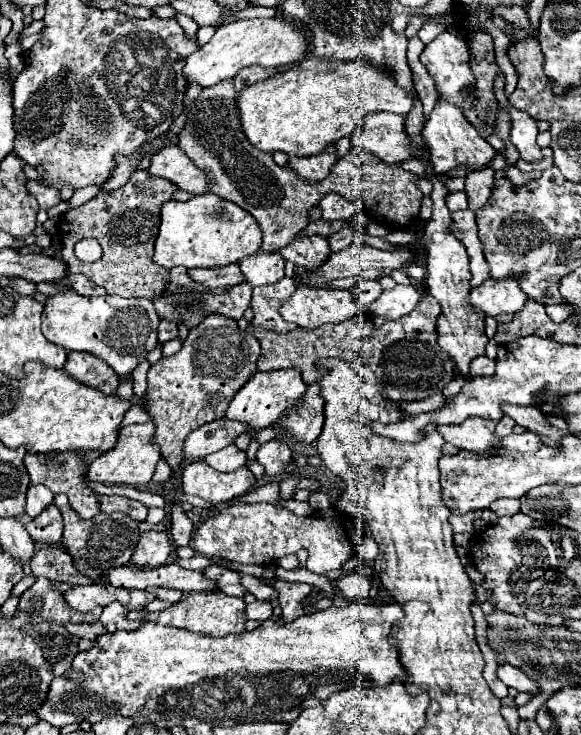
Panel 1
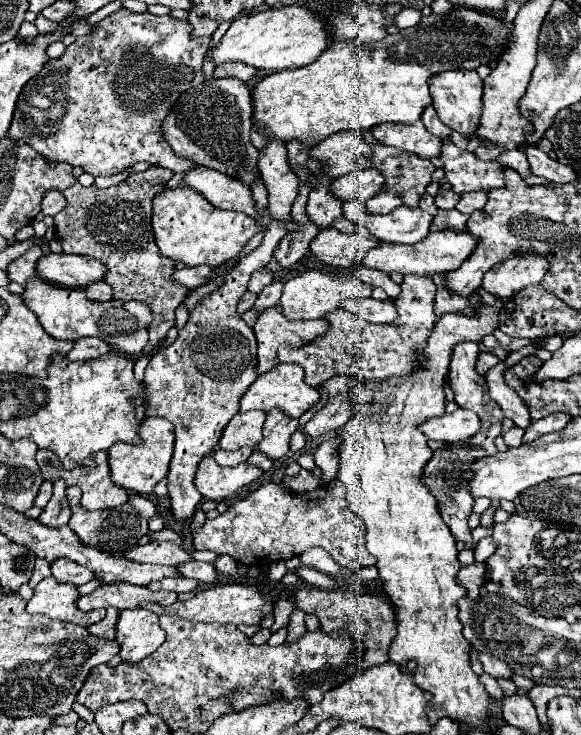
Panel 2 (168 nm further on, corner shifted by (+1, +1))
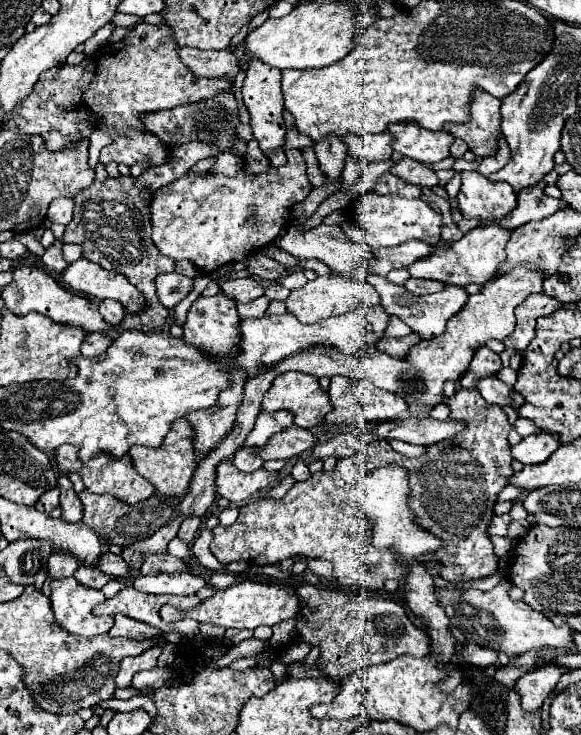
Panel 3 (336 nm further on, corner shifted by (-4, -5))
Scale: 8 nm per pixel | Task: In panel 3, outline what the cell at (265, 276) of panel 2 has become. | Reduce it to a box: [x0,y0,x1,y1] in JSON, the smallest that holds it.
[220,278,264,302]

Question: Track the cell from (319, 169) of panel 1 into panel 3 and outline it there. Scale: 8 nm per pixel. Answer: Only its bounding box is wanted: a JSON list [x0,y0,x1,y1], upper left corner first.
[344,134,392,164]

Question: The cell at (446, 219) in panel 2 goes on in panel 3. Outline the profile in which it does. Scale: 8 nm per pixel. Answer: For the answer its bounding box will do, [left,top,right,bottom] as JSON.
[442,216,464,242]

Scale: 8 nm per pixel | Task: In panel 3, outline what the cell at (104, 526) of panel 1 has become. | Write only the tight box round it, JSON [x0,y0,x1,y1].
[70,474,176,546]

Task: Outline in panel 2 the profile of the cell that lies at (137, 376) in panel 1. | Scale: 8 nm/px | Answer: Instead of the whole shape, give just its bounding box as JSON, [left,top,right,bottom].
[55,166,189,356]

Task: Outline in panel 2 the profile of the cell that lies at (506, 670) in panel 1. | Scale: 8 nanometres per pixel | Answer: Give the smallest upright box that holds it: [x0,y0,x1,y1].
[479,654,513,680]

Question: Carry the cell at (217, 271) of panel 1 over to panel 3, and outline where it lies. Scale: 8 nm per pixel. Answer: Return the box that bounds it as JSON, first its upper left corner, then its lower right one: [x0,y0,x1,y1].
[156,272,192,308]

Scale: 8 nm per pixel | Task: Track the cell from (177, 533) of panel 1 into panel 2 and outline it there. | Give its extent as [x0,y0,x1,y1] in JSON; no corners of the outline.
[145,140,299,522]

